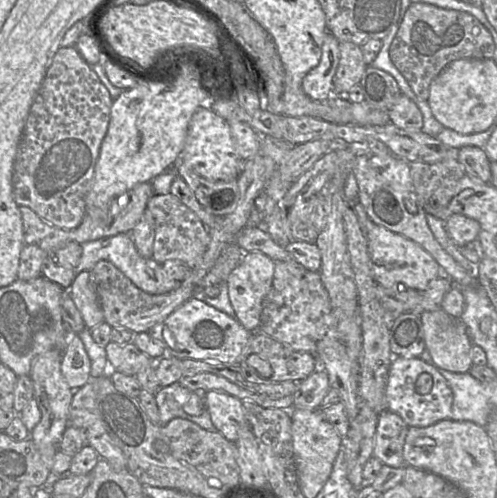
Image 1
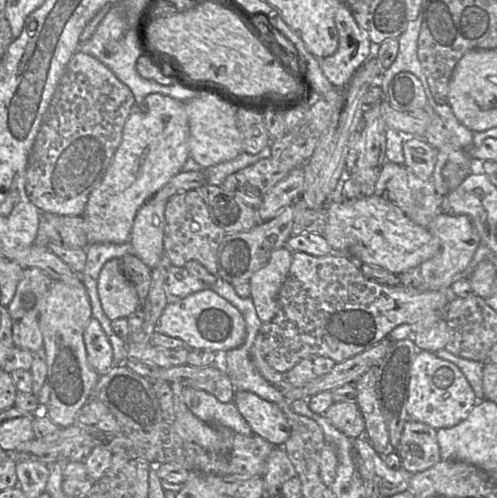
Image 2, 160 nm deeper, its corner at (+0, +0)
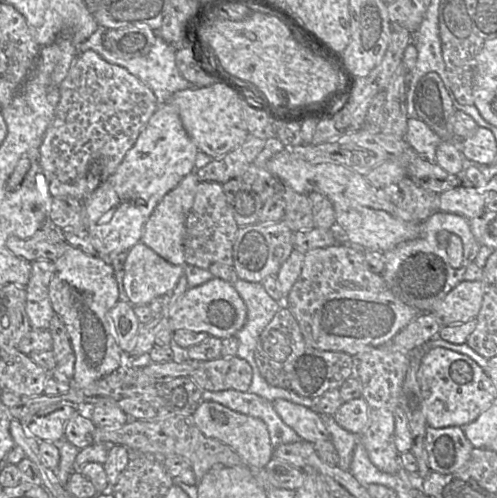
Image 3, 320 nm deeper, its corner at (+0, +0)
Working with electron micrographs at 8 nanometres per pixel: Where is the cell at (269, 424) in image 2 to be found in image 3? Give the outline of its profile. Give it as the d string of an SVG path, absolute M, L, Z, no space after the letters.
M282 399L274 400L272 404L283 422L303 441L315 443L328 438L322 416L317 411Z

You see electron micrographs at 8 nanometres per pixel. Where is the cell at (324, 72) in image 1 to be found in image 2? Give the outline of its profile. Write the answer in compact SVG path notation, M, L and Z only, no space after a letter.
M338 1L335 23L339 36L336 52L325 58L317 58L323 75L337 89L344 89L354 74L369 57L374 48L368 34L362 30L349 7Z

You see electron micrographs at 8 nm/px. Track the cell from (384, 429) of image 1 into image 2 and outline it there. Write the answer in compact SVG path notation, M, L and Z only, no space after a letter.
M415 420L405 423L396 453L401 459L402 469L414 474L422 472L442 461L437 441L437 429Z

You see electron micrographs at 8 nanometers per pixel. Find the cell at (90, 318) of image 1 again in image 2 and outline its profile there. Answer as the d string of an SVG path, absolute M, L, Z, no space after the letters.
M120 259L105 263L99 274L97 291L102 309L111 321L128 318L142 306L134 285L123 273Z

